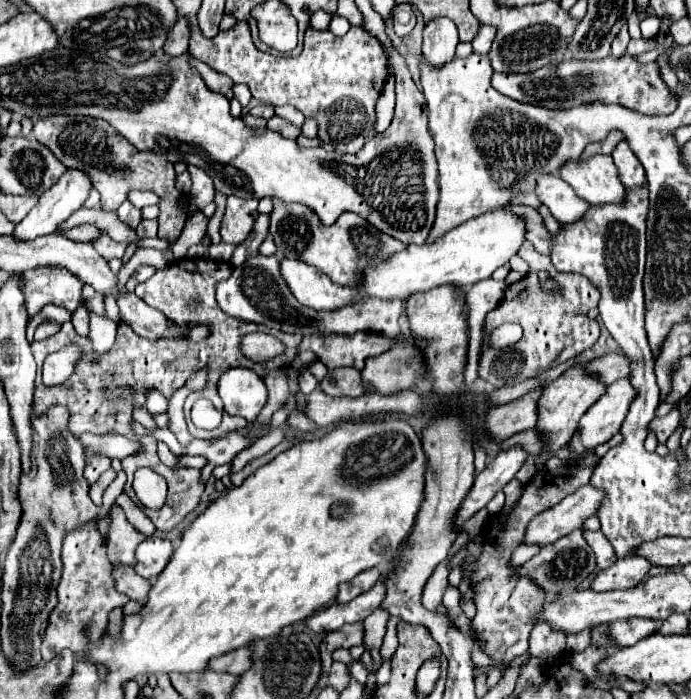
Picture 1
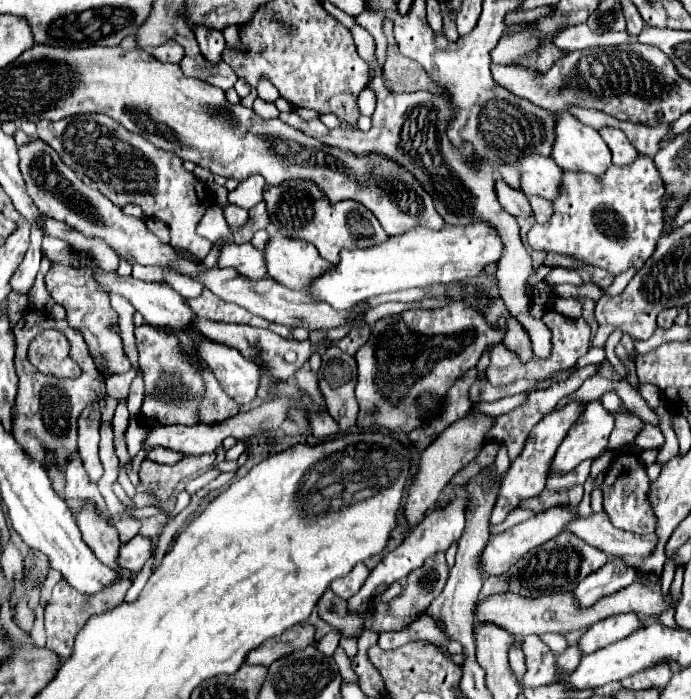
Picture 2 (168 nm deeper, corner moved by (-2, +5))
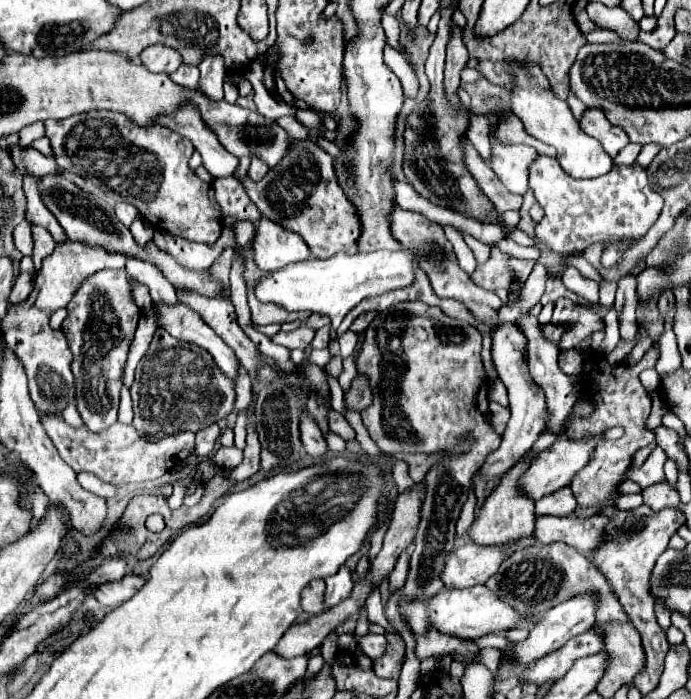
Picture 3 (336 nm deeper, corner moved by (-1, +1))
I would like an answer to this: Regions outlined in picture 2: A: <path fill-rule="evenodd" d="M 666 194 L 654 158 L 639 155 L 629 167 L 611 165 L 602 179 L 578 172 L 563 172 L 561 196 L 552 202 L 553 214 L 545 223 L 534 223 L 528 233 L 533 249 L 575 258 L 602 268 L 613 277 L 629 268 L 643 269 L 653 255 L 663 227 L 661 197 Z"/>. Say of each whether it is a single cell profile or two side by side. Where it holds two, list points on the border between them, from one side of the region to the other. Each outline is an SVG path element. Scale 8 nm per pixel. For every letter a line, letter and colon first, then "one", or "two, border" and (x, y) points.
A: one

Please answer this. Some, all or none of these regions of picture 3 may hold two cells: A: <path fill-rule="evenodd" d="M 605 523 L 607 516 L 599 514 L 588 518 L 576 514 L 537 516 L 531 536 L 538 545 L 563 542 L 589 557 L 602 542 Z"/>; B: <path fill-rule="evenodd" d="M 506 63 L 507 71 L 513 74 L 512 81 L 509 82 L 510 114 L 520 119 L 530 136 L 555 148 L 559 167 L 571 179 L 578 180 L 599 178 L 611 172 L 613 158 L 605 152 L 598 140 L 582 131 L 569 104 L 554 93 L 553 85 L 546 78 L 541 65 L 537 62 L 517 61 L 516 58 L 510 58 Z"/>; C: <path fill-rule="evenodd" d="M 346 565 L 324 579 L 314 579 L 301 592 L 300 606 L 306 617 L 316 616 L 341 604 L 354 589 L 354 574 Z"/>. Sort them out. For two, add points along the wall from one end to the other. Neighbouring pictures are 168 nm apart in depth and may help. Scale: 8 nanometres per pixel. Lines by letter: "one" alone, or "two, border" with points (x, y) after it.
A: one
B: one
C: two, border (323, 579), (322, 602), (328, 608)

